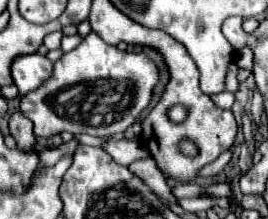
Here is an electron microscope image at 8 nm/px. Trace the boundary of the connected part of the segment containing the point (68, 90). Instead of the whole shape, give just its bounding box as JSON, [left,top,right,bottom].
[20,31,158,137]

